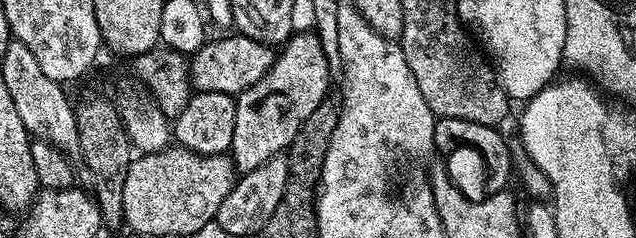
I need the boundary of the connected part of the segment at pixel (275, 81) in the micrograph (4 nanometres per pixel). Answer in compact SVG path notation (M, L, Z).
M294 32L288 41L280 46L273 66L247 91L236 94L235 135L231 156L238 174L255 171L267 159L284 154L290 143L299 135L303 123L315 111L315 107L326 104L325 92L329 89L331 63L323 51L323 43L316 32Z

